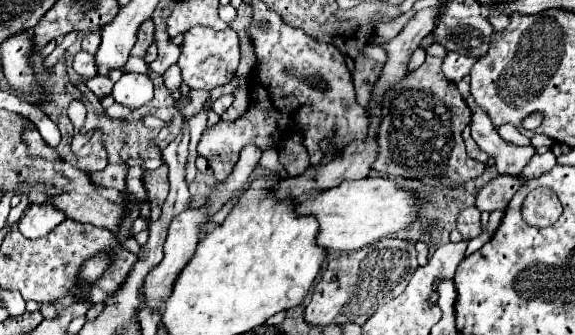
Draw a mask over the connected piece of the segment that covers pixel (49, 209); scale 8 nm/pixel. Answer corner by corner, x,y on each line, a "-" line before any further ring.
31,205
29,211
19,219
19,231
27,239
37,239
47,235
53,227
63,221
63,213
53,205

